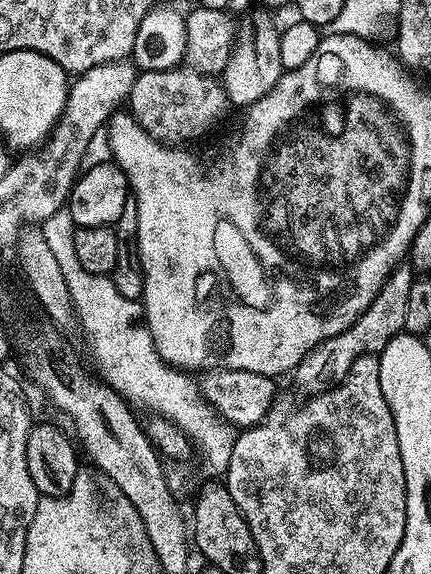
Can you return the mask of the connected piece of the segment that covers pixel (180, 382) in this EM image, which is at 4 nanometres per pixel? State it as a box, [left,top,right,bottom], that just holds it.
[42,207,209,411]

